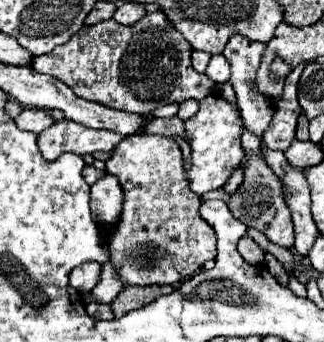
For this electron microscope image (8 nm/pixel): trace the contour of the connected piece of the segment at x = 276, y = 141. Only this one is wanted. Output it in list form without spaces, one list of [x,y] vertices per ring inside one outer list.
[[[296,66],[286,76],[286,84],[284,84],[280,102],[274,106],[274,118],[268,126],[268,130],[264,132],[264,142],[272,150],[286,150],[294,140],[296,120],[302,112],[298,98],[296,98],[296,84],[298,84],[300,74],[302,74],[302,70],[298,70],[298,66]]]

